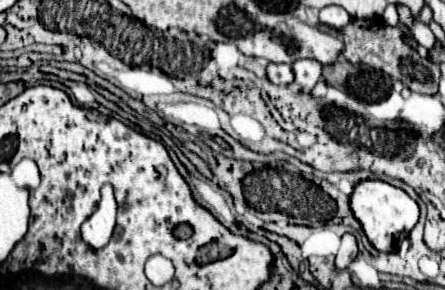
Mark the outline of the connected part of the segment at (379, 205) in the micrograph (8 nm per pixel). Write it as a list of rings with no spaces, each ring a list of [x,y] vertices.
[[[363,180],[353,188],[351,194],[351,210],[355,218],[359,220],[363,232],[367,234],[369,242],[379,252],[393,252],[397,250],[399,242],[411,232],[411,228],[419,220],[419,206],[417,202],[403,192],[401,188],[395,188],[381,180]]]

